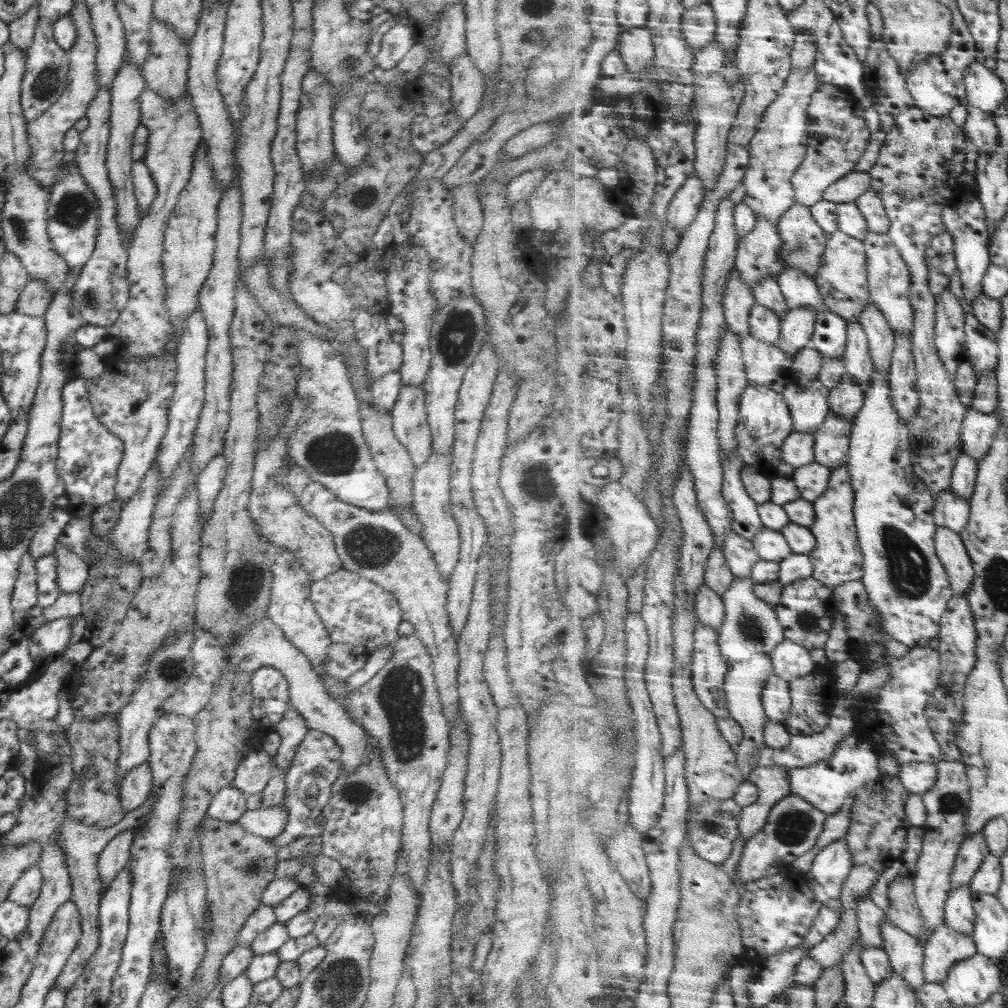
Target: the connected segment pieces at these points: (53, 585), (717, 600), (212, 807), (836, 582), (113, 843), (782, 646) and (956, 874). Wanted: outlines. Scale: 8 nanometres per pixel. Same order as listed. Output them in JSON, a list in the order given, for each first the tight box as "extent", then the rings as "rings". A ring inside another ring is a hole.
[{"extent":[35,552,59,608],"rings":[[[52,552],[48,556],[43,556],[35,561],[37,572],[37,600],[39,606],[46,608],[52,606],[59,596],[57,583],[57,560]]]},{"extent":[697,581,727,632],"rings":[[[707,581],[698,593],[697,610],[699,622],[715,628],[716,632],[721,632],[727,618],[727,608],[724,598],[720,597],[716,590],[710,589]]]},{"extent":[207,788,246,822],"rings":[[[221,788],[209,802],[207,814],[224,822],[236,822],[245,811],[246,795],[238,788]]]},{"extent":[809,466,865,587],"rings":[[[842,466],[833,471],[830,488],[815,502],[818,518],[811,530],[819,540],[819,548],[809,555],[815,561],[813,577],[830,587],[837,587],[864,578],[865,552],[859,538],[855,514],[857,493],[850,467]]]},{"extent":[97,828,135,892],"rings":[[[128,828],[119,832],[101,850],[97,867],[99,879],[101,884],[103,884],[102,892],[109,887],[109,884],[116,878],[116,875],[127,866],[131,858],[131,846],[133,845],[135,831],[132,828]]]},{"extent":[773,639,819,682],"rings":[[[790,639],[782,641],[776,647],[773,652],[773,661],[775,674],[790,682],[819,668],[812,658],[810,649]]]},{"extent":[953,831,991,888],"rings":[[[984,831],[970,835],[960,849],[959,859],[953,870],[953,888],[971,886],[976,873],[989,856],[991,856],[991,846]]]}]

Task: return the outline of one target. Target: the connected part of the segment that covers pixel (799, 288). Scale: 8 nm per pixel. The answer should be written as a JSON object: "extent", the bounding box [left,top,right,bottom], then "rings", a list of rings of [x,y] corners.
{"extent":[779,268,828,312],"rings":[[[790,268],[781,274],[779,283],[789,302],[789,312],[798,307],[814,307],[819,312],[828,310],[824,295],[816,279],[802,268]]]}

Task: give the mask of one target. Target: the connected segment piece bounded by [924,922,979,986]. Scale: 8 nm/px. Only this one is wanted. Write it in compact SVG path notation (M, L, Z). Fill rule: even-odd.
M947 922L936 930L934 938L925 946L924 972L926 984L941 985L948 980L950 970L979 954L975 939L958 930L952 930Z

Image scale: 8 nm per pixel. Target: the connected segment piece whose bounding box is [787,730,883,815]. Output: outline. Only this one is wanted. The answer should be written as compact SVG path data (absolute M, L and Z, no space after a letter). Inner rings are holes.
M857 730L836 746L838 749L830 760L804 768L787 767L791 776L791 792L807 798L829 815L840 812L855 792L863 791L869 782L878 781L883 774L880 754L870 740L859 737Z

